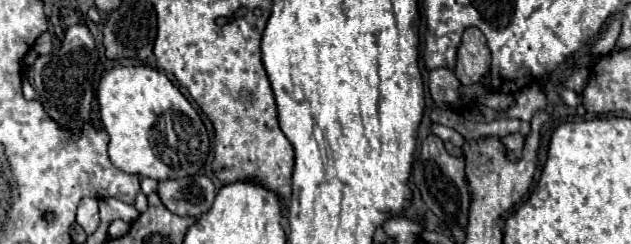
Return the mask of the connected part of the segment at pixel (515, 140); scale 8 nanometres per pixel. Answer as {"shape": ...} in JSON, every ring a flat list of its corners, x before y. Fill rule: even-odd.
{"shape":[[516,133,516,135,508,135,508,137,502,137,502,141,504,141,506,149,508,149,510,159,516,159,516,157,518,157,518,153,520,153,520,149,522,149,524,135,520,135,520,133]]}

